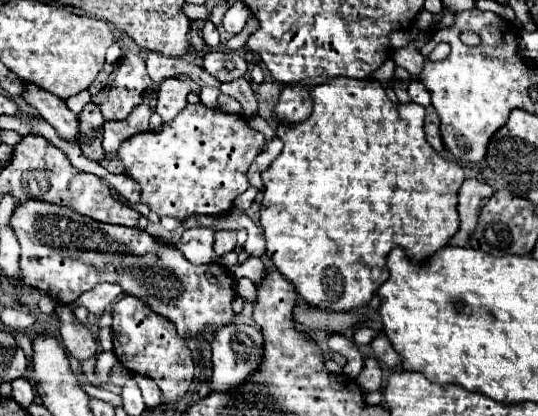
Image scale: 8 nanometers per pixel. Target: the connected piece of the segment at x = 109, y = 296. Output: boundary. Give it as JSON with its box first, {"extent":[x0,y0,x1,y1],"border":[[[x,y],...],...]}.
{"extent":[71,284,121,314],"border":[[[97,284],[97,288],[93,288],[91,292],[81,294],[81,296],[71,304],[71,308],[75,308],[75,306],[85,306],[89,312],[99,314],[99,312],[107,310],[109,304],[119,298],[119,294],[121,294],[121,288],[119,288],[117,284]]]}

